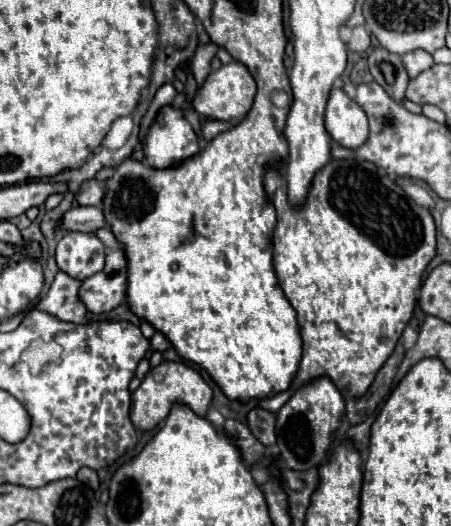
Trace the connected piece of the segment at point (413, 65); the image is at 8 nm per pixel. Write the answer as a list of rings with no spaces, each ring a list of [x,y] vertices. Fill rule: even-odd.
[[[414,50],[414,52],[408,52],[402,60],[404,60],[404,66],[408,68],[410,78],[434,66],[434,58],[432,58],[432,54],[430,54],[430,52],[424,52],[424,50]]]

